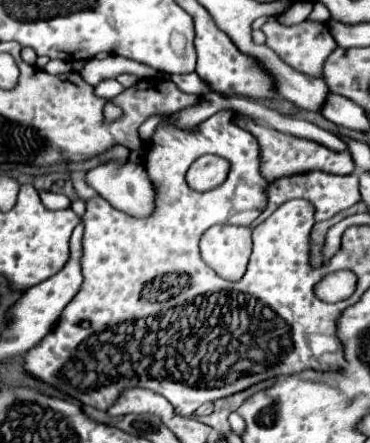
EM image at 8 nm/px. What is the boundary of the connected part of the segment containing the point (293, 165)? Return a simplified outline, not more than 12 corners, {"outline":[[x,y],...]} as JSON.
{"outline":[[238,117],[260,145],[266,181],[323,171],[350,175],[354,161],[316,141]]}

